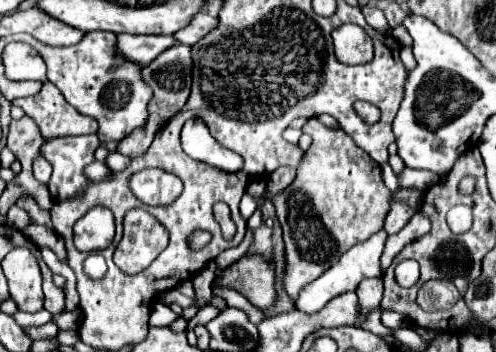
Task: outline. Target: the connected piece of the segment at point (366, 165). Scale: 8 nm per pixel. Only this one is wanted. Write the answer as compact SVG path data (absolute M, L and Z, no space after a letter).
M311 118L303 132L313 138L313 144L303 156L293 184L271 198L285 238L287 268L283 284L293 300L297 300L305 284L329 270L343 252L383 228L391 200L401 200L413 210L419 210L423 202L423 192L419 190L401 188L393 194L383 184L381 166L343 130L327 130L317 118Z

